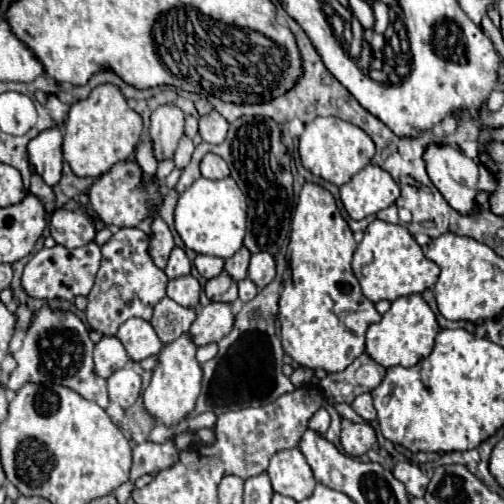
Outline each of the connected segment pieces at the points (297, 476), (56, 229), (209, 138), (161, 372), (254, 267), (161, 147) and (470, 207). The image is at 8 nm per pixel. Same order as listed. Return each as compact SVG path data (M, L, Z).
M298 447L274 453L270 457L268 475L272 481L272 489L280 495L292 497L294 501L310 497L316 485L312 469Z
M56 209L50 219L50 235L56 239L58 245L76 249L92 243L96 229L90 217L86 217L82 211Z
M210 111L208 115L200 117L200 135L206 143L222 143L224 137L226 137L226 131L228 131L228 121L216 113L216 111Z
M182 335L174 343L164 345L162 351L158 353L160 365L154 369L152 381L150 381L148 389L144 391L142 399L144 399L146 411L156 421L162 421L166 427L182 423L186 419L186 415L190 415L190 411L194 409L196 399L200 395L202 369L200 369L200 365L198 365L194 355L196 355L196 345L190 341L188 335Z
M256 253L250 259L248 267L248 279L258 287L264 289L276 275L276 265L270 253Z
M174 105L158 107L150 117L150 139L156 161L174 159L178 141L184 135L184 113Z
M430 145L424 153L428 177L460 215L476 211L478 167L450 145Z

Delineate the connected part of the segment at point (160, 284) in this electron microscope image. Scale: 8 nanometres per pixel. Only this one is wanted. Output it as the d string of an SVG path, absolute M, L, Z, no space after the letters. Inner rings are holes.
M116 229L112 239L102 245L102 263L96 283L88 295L88 325L108 337L114 337L118 327L130 317L150 321L154 305L166 297L166 283L168 279L164 271L158 269L148 255L148 235L140 229Z

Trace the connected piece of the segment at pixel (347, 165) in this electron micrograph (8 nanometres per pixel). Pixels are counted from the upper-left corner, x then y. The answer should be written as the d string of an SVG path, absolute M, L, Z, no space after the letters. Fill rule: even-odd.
M316 117L306 125L304 133L300 135L298 153L300 153L302 165L312 175L322 177L324 181L330 181L340 187L370 163L374 155L374 143L360 127L352 123L346 123L338 117Z

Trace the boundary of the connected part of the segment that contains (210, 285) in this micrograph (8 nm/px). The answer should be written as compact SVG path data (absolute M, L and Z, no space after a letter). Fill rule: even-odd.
M220 273L220 277L214 277L206 283L204 293L210 301L216 303L234 303L238 299L236 281L232 281L226 273Z

